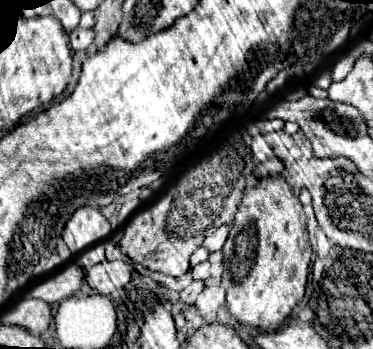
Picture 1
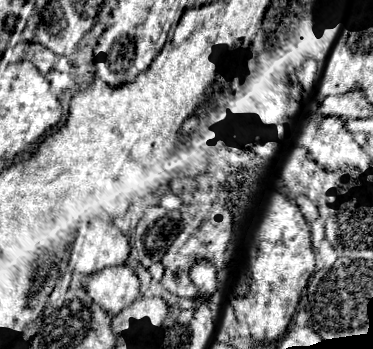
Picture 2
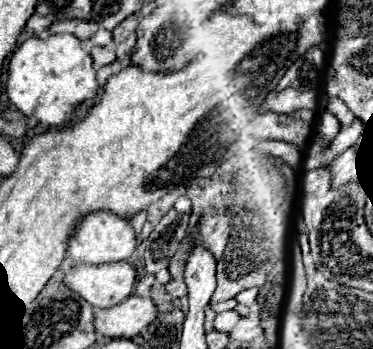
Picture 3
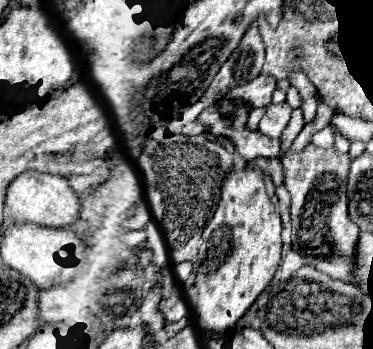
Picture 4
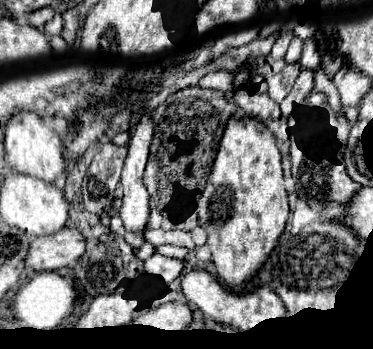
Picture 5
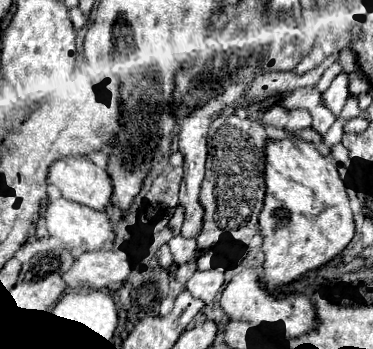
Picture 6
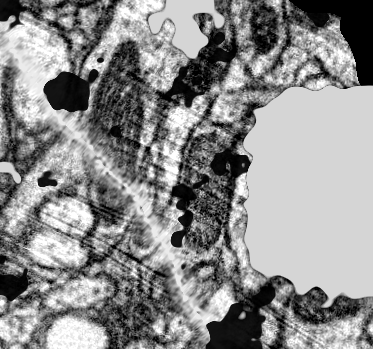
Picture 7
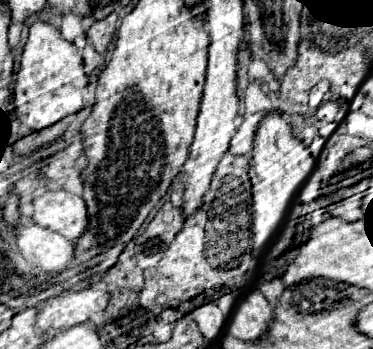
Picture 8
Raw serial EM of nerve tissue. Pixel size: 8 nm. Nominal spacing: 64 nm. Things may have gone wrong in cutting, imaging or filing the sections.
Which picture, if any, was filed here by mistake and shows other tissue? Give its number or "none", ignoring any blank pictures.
none

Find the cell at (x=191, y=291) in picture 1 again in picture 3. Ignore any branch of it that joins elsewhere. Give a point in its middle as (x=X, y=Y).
(x=217, y=342)

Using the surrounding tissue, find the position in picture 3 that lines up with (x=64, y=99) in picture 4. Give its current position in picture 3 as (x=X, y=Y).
(x=100, y=123)

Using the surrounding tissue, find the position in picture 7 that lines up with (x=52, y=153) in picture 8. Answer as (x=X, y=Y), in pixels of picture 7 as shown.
(x=54, y=159)

